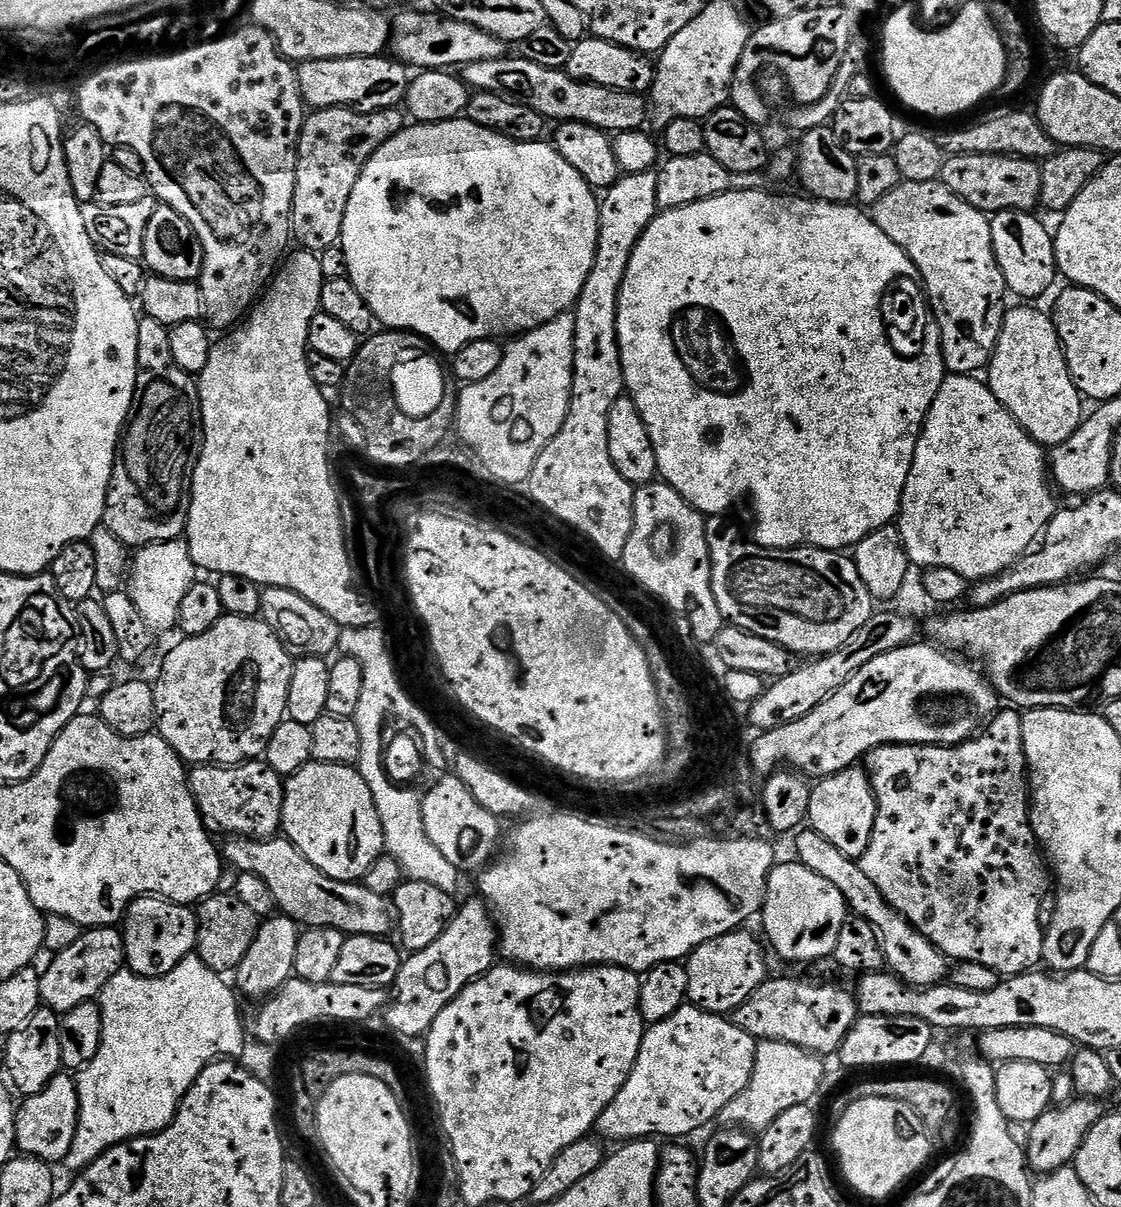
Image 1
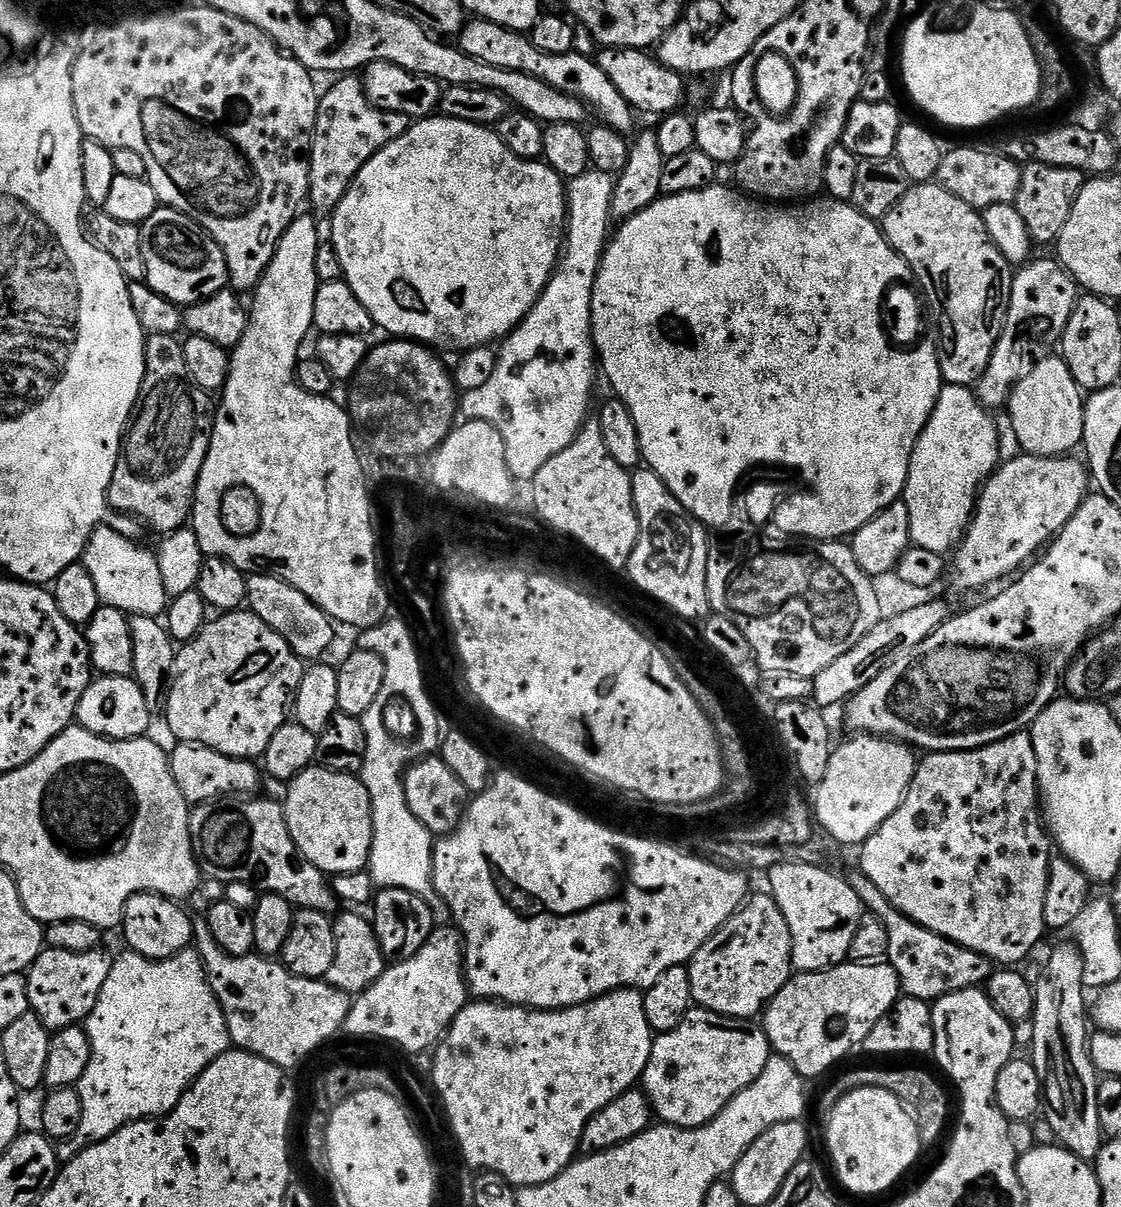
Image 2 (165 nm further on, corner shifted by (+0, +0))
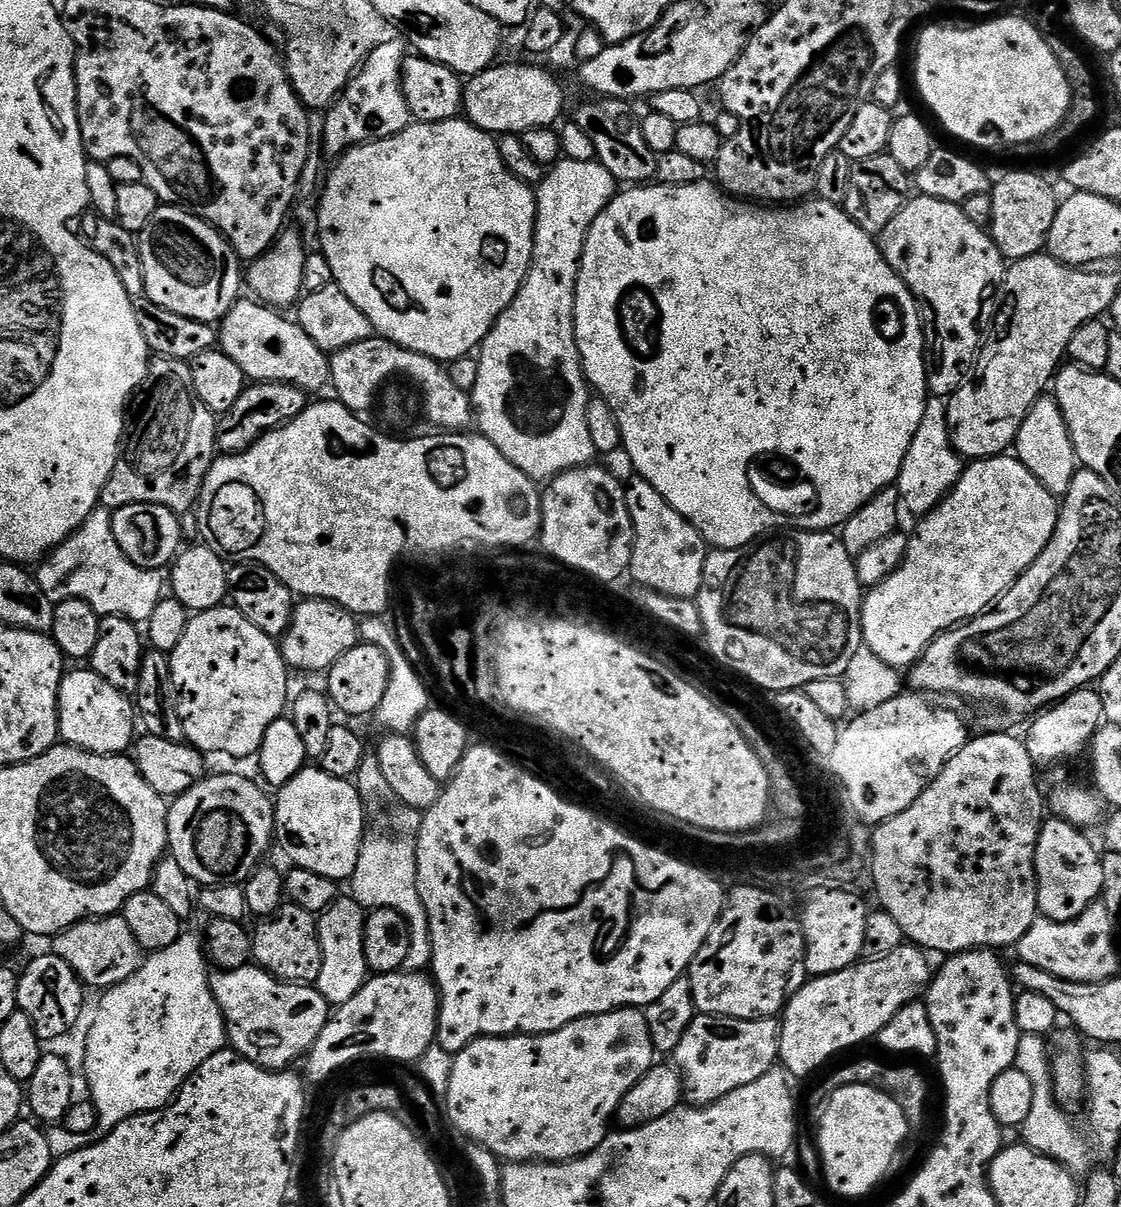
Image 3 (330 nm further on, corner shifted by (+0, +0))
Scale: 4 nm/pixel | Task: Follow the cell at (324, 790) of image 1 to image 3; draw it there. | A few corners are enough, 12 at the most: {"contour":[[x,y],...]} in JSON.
{"contour":[[305,766],[274,796],[278,848],[351,881],[366,805]]}

